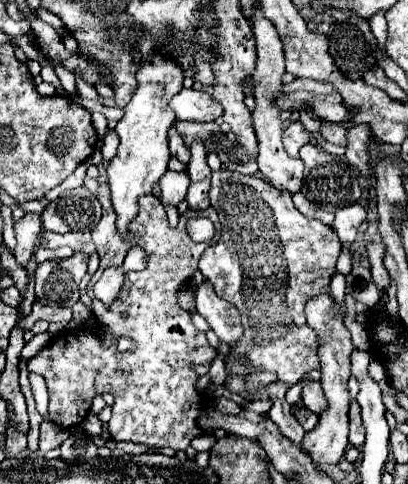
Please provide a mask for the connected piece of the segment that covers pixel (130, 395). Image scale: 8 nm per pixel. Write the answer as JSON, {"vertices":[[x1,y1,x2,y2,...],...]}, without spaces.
{"vertices":[[141,196,139,214,131,228,139,234,137,246,149,254,149,266,143,272,127,276,127,288,111,306,105,306,97,298,93,300,97,324,107,324,115,336,129,332,137,340,137,350,121,354,115,346,103,348,97,334,83,330,53,338,27,362,29,372,41,374,47,382,51,422,63,428,77,426,91,409,93,396,111,392,115,404,108,429,116,441,187,450,189,442,195,436,201,436,197,416,205,408,205,396,195,388,197,374,191,370,189,362,211,362,217,356,217,350,209,346,205,332,199,332,191,324,189,312,185,312,177,302,182,284,192,278,203,250,209,246,209,242,195,244,185,228,191,218,199,216,205,216,215,224,215,242,221,232,215,208,207,208,205,212,187,210,179,218,179,226,169,228,159,198]]}

